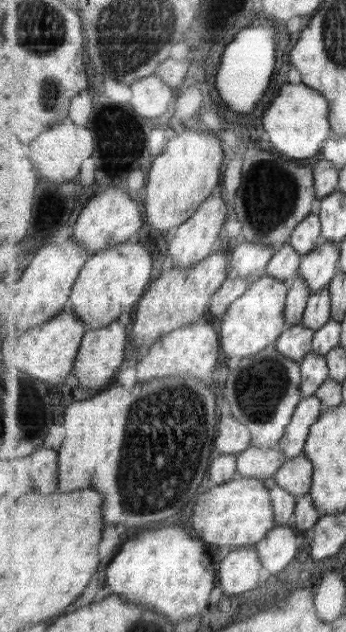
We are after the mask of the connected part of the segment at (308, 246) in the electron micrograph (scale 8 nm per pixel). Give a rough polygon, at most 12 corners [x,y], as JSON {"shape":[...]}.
{"shape":[[320,212],[312,213],[290,241],[306,255],[329,242]]}

